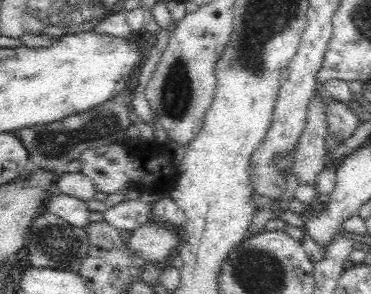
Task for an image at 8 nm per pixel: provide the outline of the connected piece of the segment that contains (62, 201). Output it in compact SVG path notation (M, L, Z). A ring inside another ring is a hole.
M54 191L46 202L43 212L64 218L70 225L79 228L89 223L91 213L85 201L80 198Z

